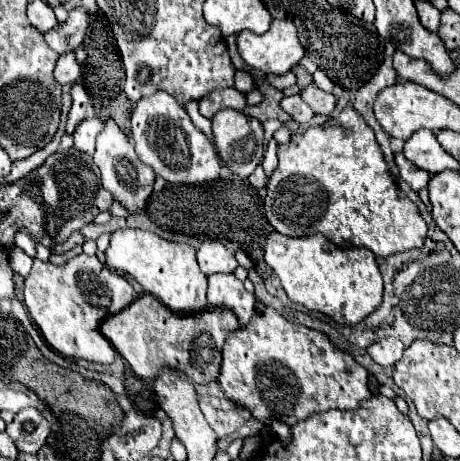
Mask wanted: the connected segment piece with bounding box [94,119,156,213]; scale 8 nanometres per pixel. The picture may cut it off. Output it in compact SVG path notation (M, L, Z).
M108 119L106 125L104 125L104 131L98 135L94 163L100 167L102 185L108 191L112 191L112 195L114 195L116 201L120 201L130 213L138 213L140 209L144 209L146 199L152 195L152 185L154 185L156 175L152 171L152 167L144 165L138 159L130 137L116 125L114 119Z

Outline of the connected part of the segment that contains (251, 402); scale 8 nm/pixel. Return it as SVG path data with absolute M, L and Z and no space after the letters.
M266 307L264 313L254 313L246 327L240 327L226 337L222 351L222 369L216 381L230 401L248 409L250 415L264 425L282 421L288 427L294 427L314 413L330 409L360 409L362 403L372 397L368 387L368 371L360 363L356 363L350 353L334 347L326 333L310 329L306 325L290 323L272 307Z

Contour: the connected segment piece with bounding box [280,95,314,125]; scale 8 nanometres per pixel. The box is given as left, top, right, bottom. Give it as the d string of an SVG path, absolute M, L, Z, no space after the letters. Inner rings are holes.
M294 95L294 97L284 97L282 101L280 101L280 105L282 105L282 109L294 119L294 121L298 121L298 123L308 123L312 117L314 117L314 111L300 99L300 95Z

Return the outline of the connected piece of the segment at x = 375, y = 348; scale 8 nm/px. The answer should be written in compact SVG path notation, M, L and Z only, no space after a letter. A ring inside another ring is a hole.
M384 337L384 339L376 341L376 343L372 343L368 347L368 353L372 355L372 359L376 363L380 363L384 367L394 365L404 355L404 343L400 339L396 339L396 337Z

